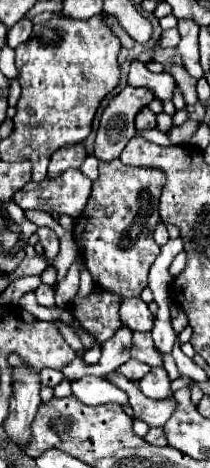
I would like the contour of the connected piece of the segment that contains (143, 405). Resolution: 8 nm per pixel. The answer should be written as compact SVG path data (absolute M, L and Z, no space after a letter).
M110 372L106 378L128 394L130 406L134 408L134 418L144 420L148 426L164 426L170 420L170 416L174 414L176 406L178 406L174 402L174 396L164 398L164 400L154 400L154 398L144 396L134 382L130 382L128 378L124 378L116 372Z

